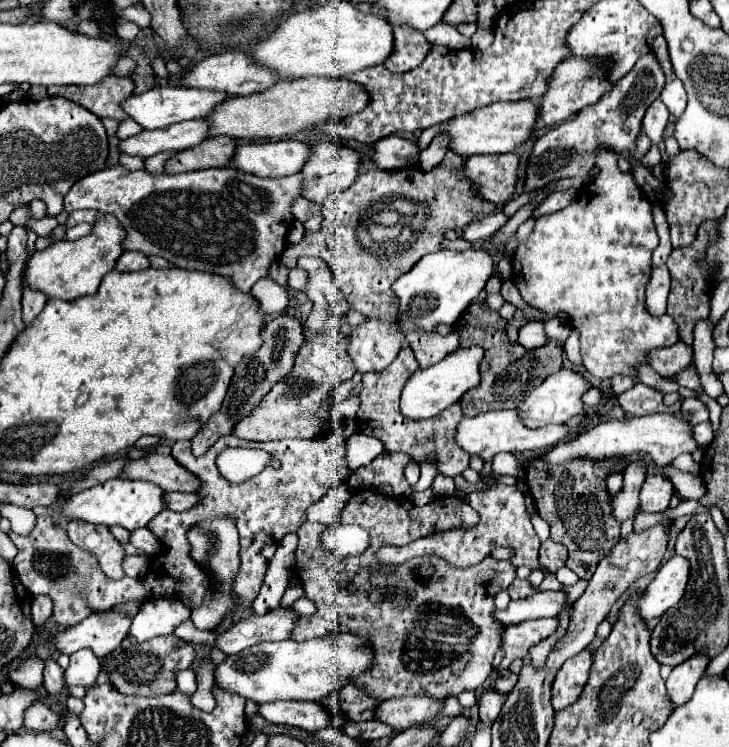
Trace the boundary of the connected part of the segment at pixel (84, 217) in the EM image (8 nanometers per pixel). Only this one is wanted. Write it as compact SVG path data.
M74 211L68 215L68 221L66 221L66 227L74 227L78 223L84 223L84 221L94 221L96 219L96 211Z

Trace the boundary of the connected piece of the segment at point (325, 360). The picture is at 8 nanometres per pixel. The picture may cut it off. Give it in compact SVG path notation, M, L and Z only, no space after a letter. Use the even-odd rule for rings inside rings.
M324 333L318 337L310 337L300 349L292 373L286 375L278 385L274 385L274 389L270 389L270 393L260 401L260 405L256 405L250 417L242 419L234 427L234 435L248 441L326 437L330 433L328 397L340 381L352 379L352 375L356 373L354 363L344 351L346 341L348 337L342 333L334 345L332 339Z

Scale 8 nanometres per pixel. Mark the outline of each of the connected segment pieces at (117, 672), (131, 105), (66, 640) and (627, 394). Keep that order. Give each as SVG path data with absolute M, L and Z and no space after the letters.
M162 635L148 639L144 643L132 643L128 649L122 649L118 657L106 661L106 671L110 677L110 685L124 695L144 695L156 697L164 693L176 691L176 675L182 669L188 669L194 659L194 649L186 641L176 635Z
M152 87L146 93L140 95L130 95L128 99L122 101L122 111L134 119L142 129L162 129L172 123L180 123L186 119L204 119L220 101L228 99L226 93L218 91L204 91L204 89L186 89L186 87Z
M96 613L70 629L56 631L50 637L50 643L64 655L90 649L98 659L104 659L128 637L130 623L132 619L120 613Z
M642 383L616 395L616 399L618 399L618 405L624 409L624 413L632 417L642 417L642 415L652 415L652 413L674 413L680 409L680 401L674 405L664 405L662 393Z

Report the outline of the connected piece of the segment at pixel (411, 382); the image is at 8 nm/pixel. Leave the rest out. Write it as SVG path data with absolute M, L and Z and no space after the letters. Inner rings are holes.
M468 347L468 349L456 349L448 357L444 357L440 363L430 365L428 369L418 369L404 385L402 399L400 399L400 411L406 417L412 419L426 419L434 417L452 403L458 403L460 397L466 393L466 389L472 389L480 383L480 361L484 357L484 349L480 347Z

